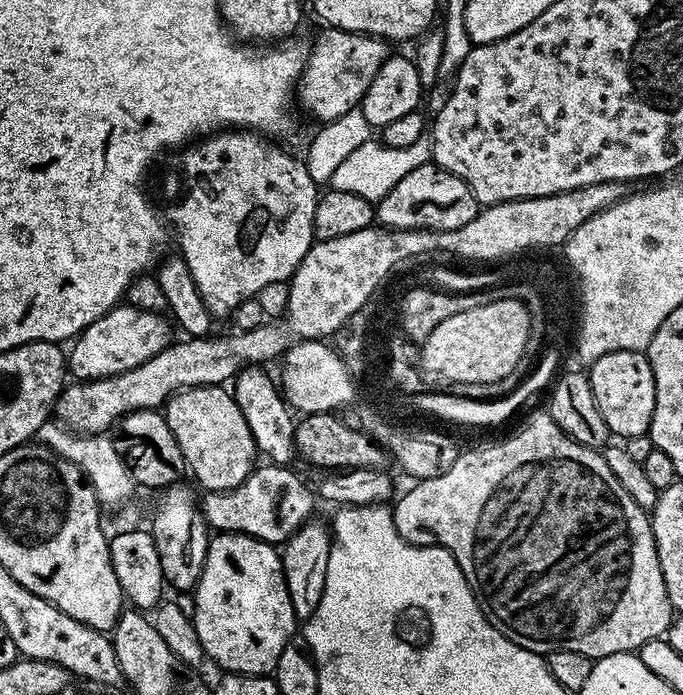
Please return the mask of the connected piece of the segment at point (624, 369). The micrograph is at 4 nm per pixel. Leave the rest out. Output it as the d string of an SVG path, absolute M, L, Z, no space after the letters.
M614 350L591 361L586 375L590 390L594 390L594 402L606 418L606 426L613 437L627 438L647 433L654 414L654 370L644 352Z

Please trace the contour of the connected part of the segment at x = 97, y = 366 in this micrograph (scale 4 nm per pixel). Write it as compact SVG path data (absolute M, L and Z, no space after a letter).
M124 302L110 309L102 318L90 322L79 336L71 341L66 352L66 368L73 381L101 380L114 374L122 374L126 370L134 370L134 366L142 366L142 362L152 360L163 348L168 347L169 321L158 312L147 312L141 308L133 308Z

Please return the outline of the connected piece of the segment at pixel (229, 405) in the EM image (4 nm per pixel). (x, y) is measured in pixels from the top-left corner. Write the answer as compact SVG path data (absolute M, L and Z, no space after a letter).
M211 384L185 388L171 396L162 411L170 430L174 430L187 471L201 484L204 492L234 490L246 482L257 463L258 453L250 426L246 426L246 418L242 418L242 410L238 410L238 402L227 387Z

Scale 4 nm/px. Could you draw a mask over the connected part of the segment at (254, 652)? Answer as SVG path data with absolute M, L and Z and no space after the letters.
M222 532L209 539L206 562L194 589L196 612L191 620L204 647L205 657L216 662L225 673L237 676L263 676L271 673L283 648L297 631L298 621L294 606L290 606L290 594L286 590L280 557L281 553L273 545L237 532Z

